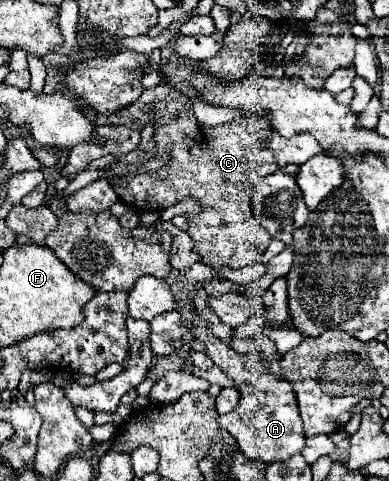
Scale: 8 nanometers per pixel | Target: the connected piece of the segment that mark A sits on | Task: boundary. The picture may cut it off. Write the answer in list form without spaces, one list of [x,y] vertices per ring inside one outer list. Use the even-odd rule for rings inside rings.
[[[200,315],[192,319],[192,333],[206,347],[206,353],[212,361],[236,383],[240,391],[240,403],[232,413],[220,415],[220,427],[224,427],[236,441],[238,447],[254,461],[284,461],[304,447],[302,419],[298,415],[296,393],[286,379],[280,379],[270,373],[270,361],[258,353],[236,353],[220,337],[216,337]]]

